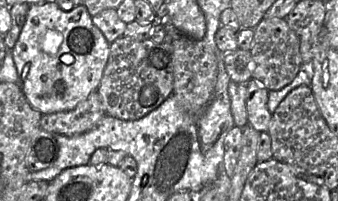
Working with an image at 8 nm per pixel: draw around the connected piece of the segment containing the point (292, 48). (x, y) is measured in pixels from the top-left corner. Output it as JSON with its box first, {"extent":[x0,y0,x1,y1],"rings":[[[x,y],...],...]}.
{"extent":[250,17,303,91],"rings":[[[264,17],[254,29],[250,52],[253,60],[252,78],[260,82],[268,91],[280,90],[290,84],[303,64],[300,40],[285,18]]]}

